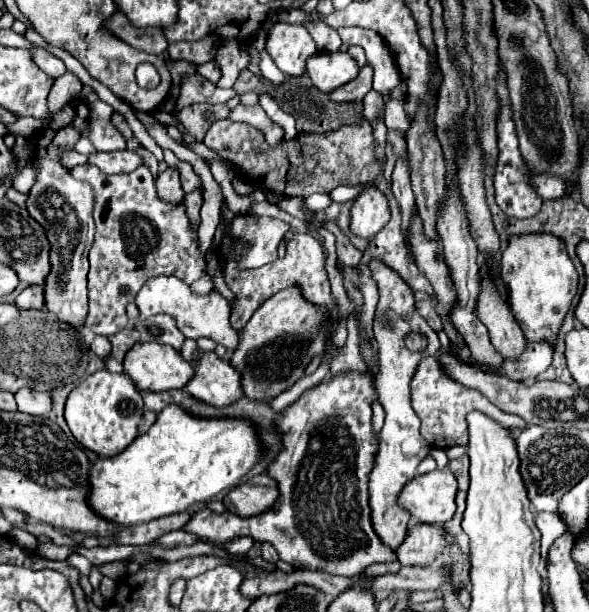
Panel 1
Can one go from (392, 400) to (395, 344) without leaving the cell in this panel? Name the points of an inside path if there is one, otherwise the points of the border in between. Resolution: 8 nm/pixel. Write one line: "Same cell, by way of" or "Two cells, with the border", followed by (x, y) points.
Same cell, by way of (387, 364)

